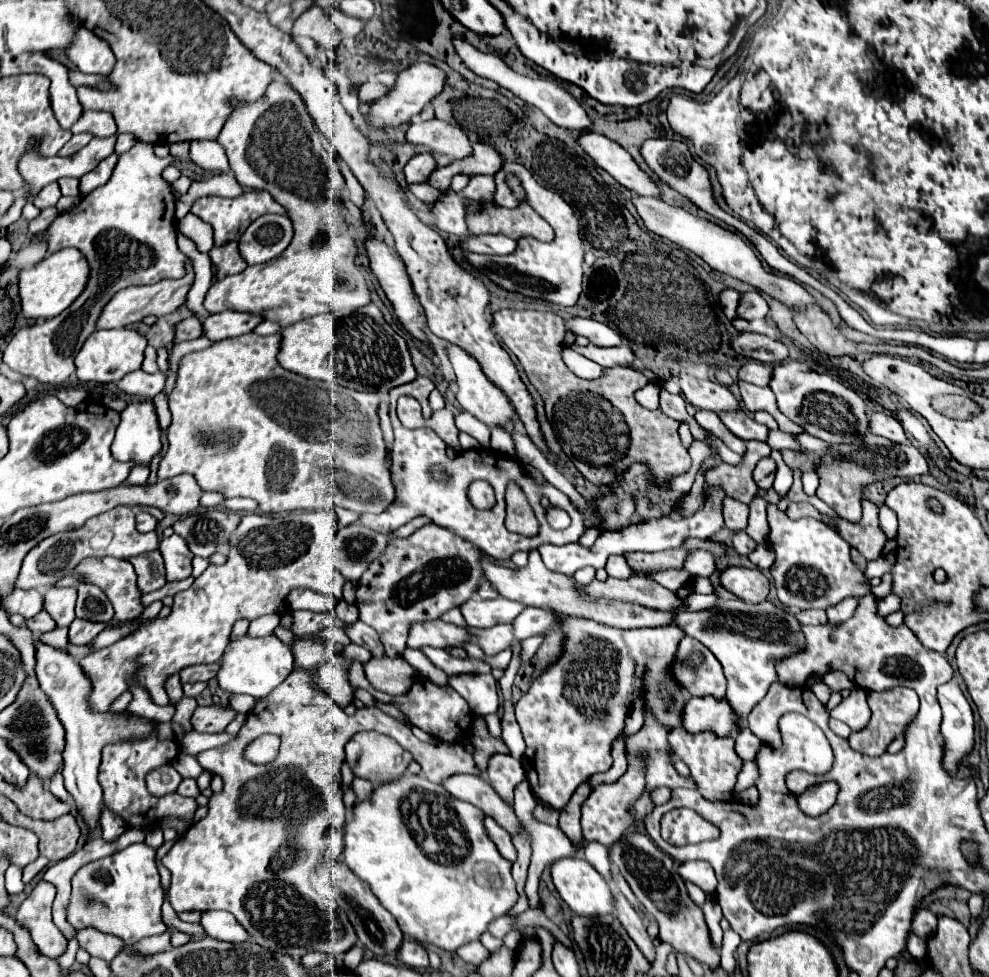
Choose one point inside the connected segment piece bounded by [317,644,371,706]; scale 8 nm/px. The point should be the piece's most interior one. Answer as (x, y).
(331, 676)

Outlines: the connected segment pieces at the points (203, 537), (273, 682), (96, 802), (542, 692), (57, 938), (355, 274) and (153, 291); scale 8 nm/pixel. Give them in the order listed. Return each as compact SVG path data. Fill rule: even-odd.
M201 508L185 520L175 522L173 530L187 540L193 554L209 558L229 546L229 538L237 530L239 522L239 512Z
M243 634L237 640L229 640L219 660L217 682L223 690L231 694L249 694L253 698L263 698L273 688L277 688L291 674L291 670L293 670L291 648L285 642L281 642L275 634L263 638L251 638L249 634Z
M37 642L39 654L37 654L37 680L41 684L41 690L47 694L49 702L57 710L57 716L65 728L65 750L63 750L63 778L65 778L65 788L73 794L79 814L83 820L91 826L91 830L97 828L97 820L101 814L103 806L103 792L97 782L97 770L101 764L101 748L109 742L117 740L127 740L127 738L143 738L153 730L151 720L147 718L129 718L123 714L93 714L87 708L87 692L91 690L91 684L87 682L87 676L83 676L83 670L79 664L65 652L65 650L55 650L51 646L45 646Z
M559 614L557 624L565 636L561 658L557 662L553 662L551 666L547 666L545 672L531 684L527 694L515 704L515 716L521 726L523 738L527 742L527 752L523 758L527 782L537 800L541 800L543 804L547 804L553 810L563 810L581 784L589 784L593 774L607 772L613 766L613 758L611 758L613 742L623 736L625 718L631 714L633 704L643 696L645 700L649 700L649 706L647 704L643 706L645 724L637 734L623 738L625 752L631 756L641 756L645 762L645 790L629 808L633 826L627 828L625 834L635 832L637 826L643 824L645 818L655 808L655 804L651 800L651 792L655 788L659 788L659 786L689 788L689 790L697 788L697 784L691 776L683 778L675 770L675 766L673 766L675 754L669 744L669 732L673 728L683 726L683 708L685 708L685 702L691 698L691 694L671 674L677 646L681 642L681 638L685 638L685 632L675 626L619 630L619 628L597 624L593 620L573 618L573 616L563 616L563 614Z
M41 880L15 914L15 922L31 934L37 950L49 958L61 956L67 948L67 940L52 921L51 908L55 895L56 889Z
M275 80L267 88L265 96L259 98L257 102L233 100L231 114L225 120L217 136L217 142L225 148L229 166L237 182L245 188L267 190L275 198L275 202L279 202L287 210L287 216L293 222L295 234L287 250L275 260L269 260L267 264L259 264L259 266L247 266L241 274L227 276L219 282L213 282L209 292L215 292L217 298L211 300L207 292L205 310L210 314L225 310L245 310L245 312L263 316L263 320L277 322L281 328L287 328L303 318L325 314L325 312L335 312L345 306L351 310L367 306L371 302L371 292L357 264L357 244L353 236L349 234L347 220L337 210L339 192L345 180L333 156L323 148L319 130L309 118L309 112L305 104L301 102L301 96L293 88Z
M187 260L185 262L185 276L179 278L179 280L163 280L163 282L157 282L157 284L147 284L147 286L131 286L131 288L125 288L123 292L119 292L101 312L99 316L99 322L97 322L97 328L125 328L133 322L139 322L143 320L145 316L153 314L153 316L167 316L171 312L175 312L187 298L187 292L191 288L195 280L195 272L193 272L193 262Z

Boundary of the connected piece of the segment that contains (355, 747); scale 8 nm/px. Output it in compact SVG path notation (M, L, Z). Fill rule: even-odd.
M359 732L345 746L345 762L357 778L369 780L373 786L383 786L399 780L413 762L413 756L389 736Z

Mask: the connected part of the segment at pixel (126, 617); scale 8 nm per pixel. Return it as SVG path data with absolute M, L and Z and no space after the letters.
M87 558L73 572L87 584L99 586L115 610L117 622L129 622L143 612L139 604L141 592L135 584L135 570L129 560L119 558Z

